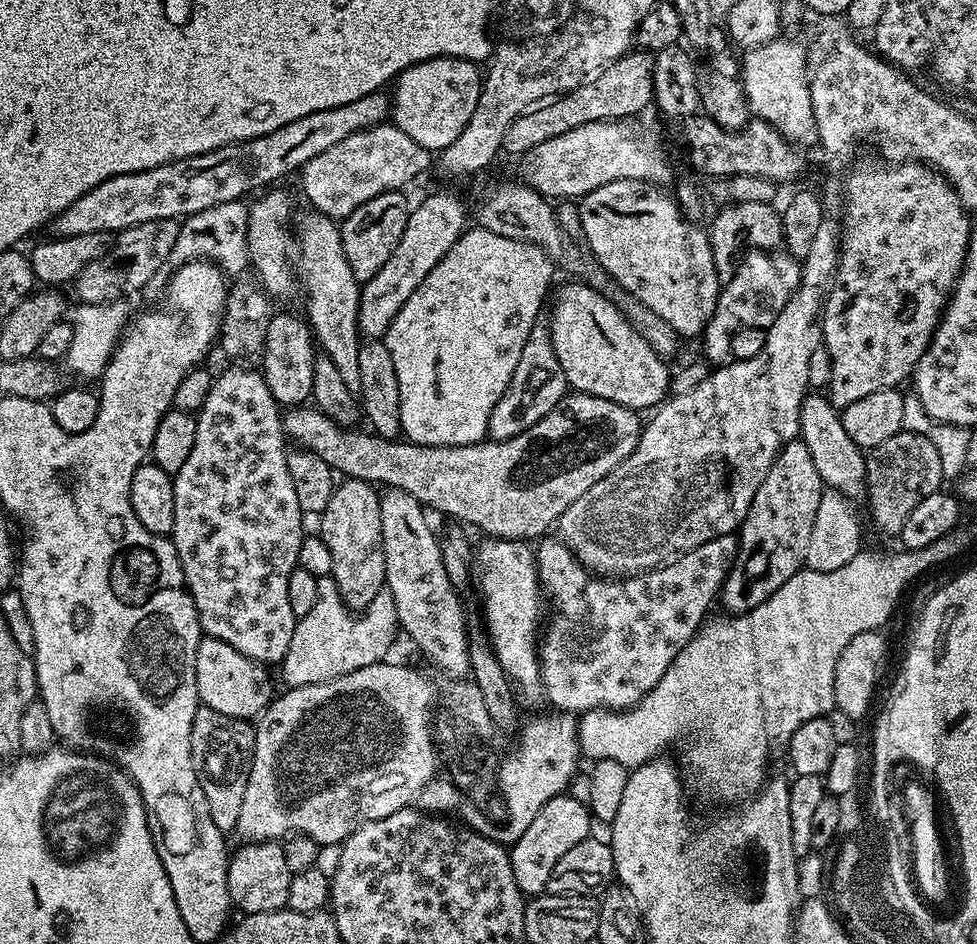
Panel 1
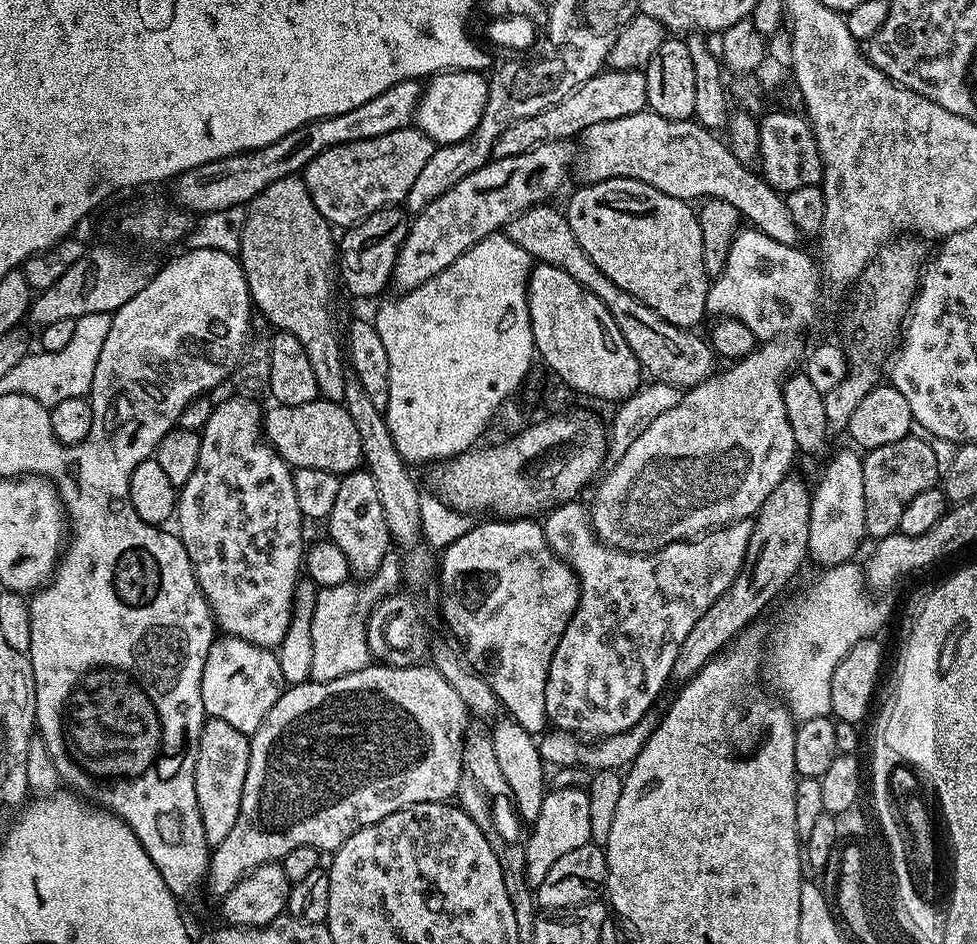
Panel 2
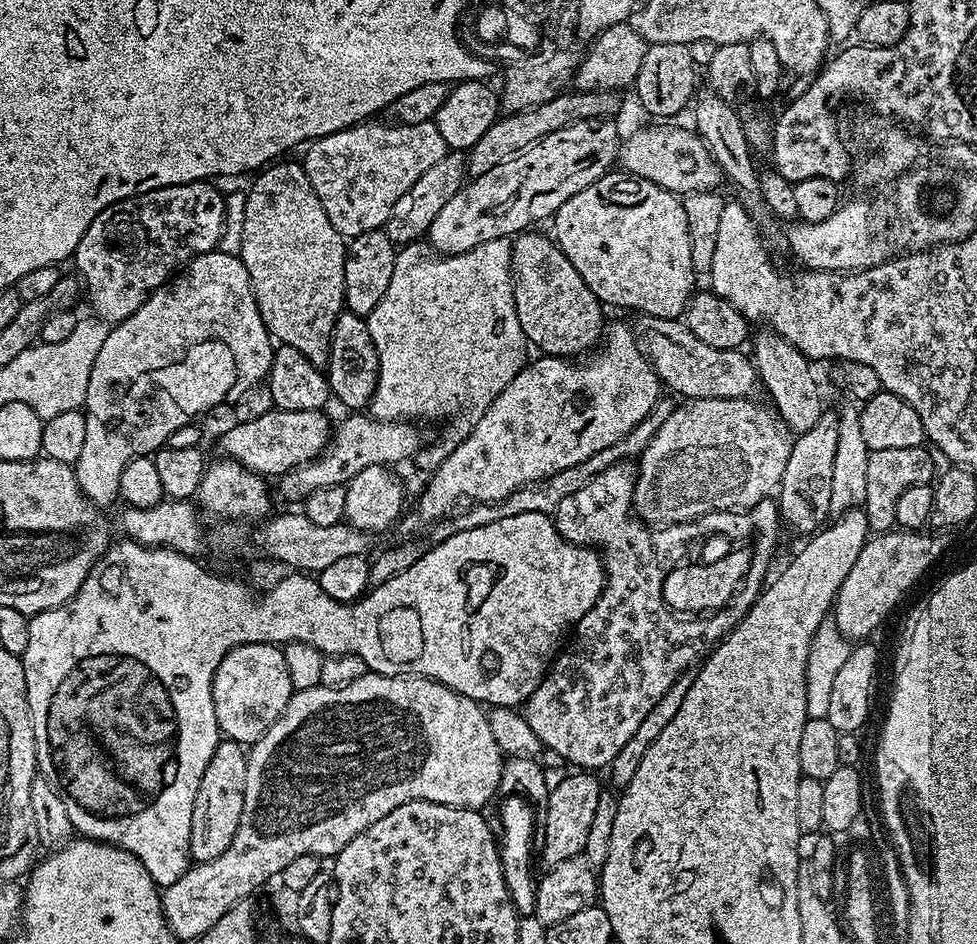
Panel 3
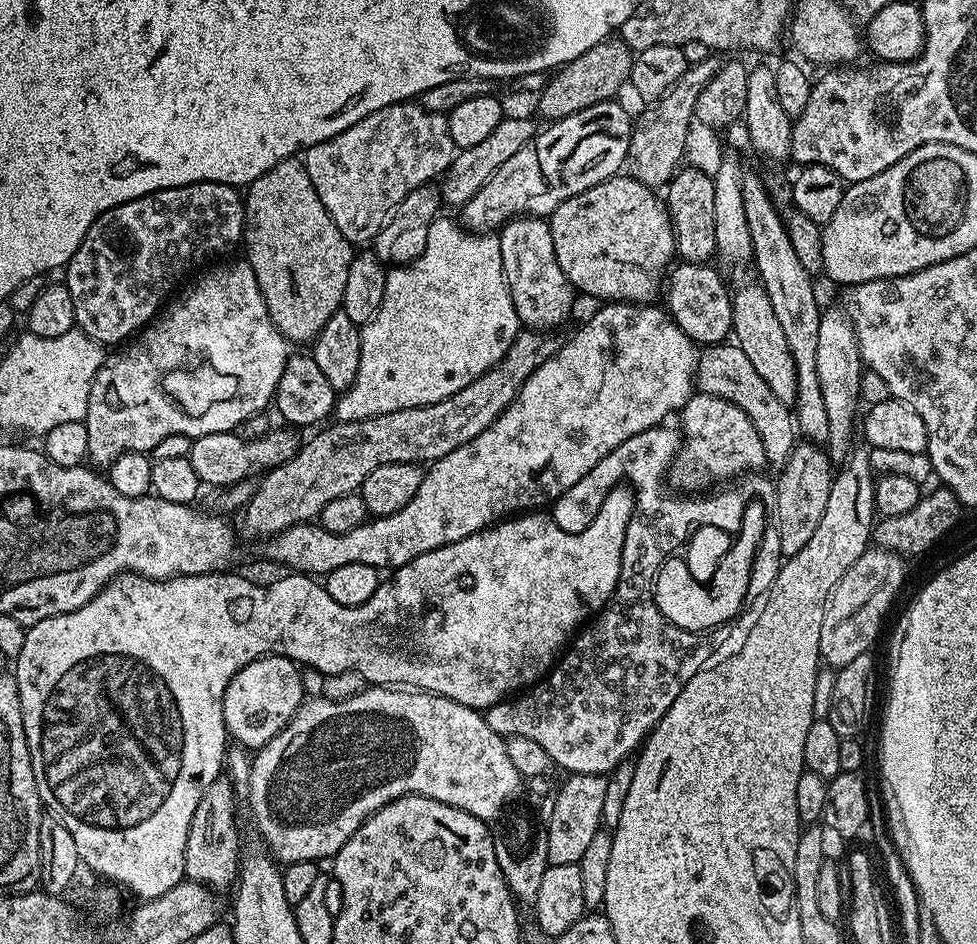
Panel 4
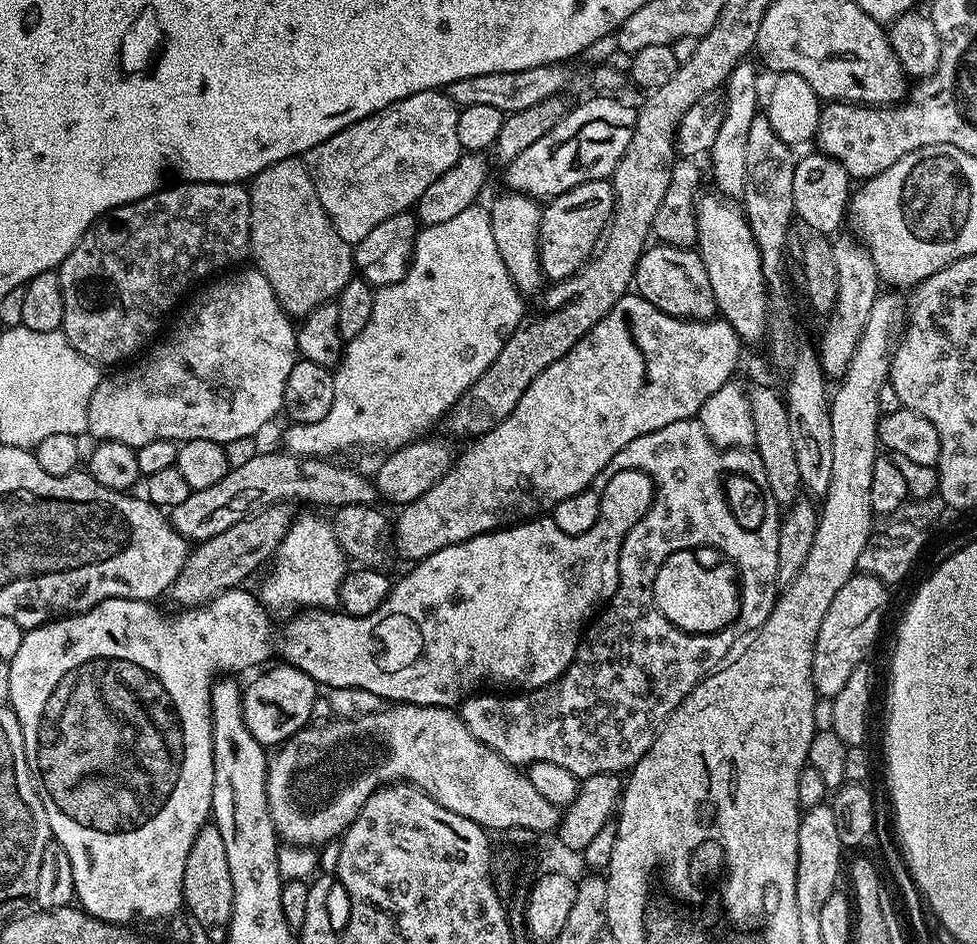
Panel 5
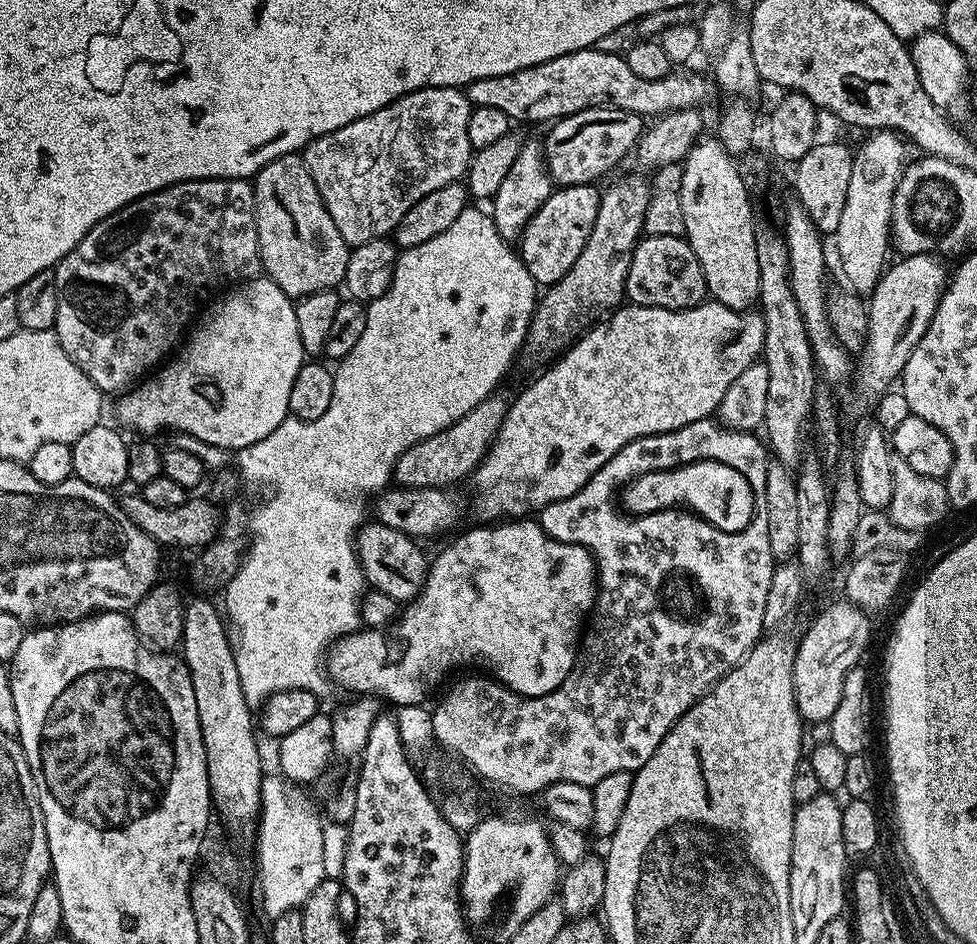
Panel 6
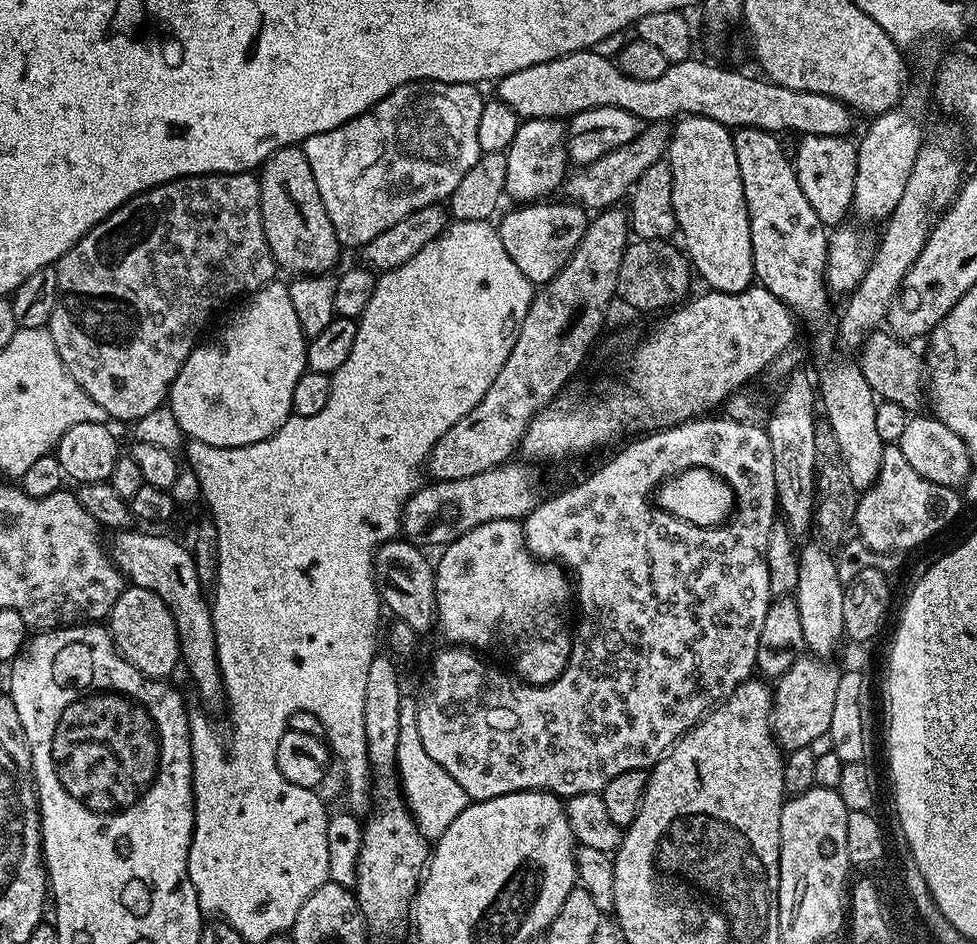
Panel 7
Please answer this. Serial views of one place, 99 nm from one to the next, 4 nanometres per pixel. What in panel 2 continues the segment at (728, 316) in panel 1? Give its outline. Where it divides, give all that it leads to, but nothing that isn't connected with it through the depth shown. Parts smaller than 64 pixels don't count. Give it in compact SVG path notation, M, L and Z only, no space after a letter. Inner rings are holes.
M751 226L737 232L730 246L730 254L726 254L726 266L722 266L722 274L718 274L708 286L706 313L709 317L729 316L745 326L756 335L757 341L771 342L777 338L787 337L787 332L800 332L808 328L816 320L816 303L820 300L820 284L822 273L817 261L803 252L803 247L774 242L766 234L762 234Z

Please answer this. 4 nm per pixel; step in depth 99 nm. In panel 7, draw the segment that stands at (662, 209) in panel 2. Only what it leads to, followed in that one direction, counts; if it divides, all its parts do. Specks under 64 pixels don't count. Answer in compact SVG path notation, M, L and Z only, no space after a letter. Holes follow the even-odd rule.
M533 202L527 206L513 207L513 212L508 212L498 220L498 231L502 246L506 246L506 254L514 258L514 266L526 274L528 281L533 286L549 284L556 275L564 269L566 262L574 254L578 242L582 242L582 234L588 229L589 213L578 204L563 202L564 204L548 204L552 202Z

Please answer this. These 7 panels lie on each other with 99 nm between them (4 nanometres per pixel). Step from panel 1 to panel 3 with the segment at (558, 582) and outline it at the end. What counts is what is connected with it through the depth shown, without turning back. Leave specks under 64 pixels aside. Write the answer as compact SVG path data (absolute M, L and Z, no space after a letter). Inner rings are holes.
M769 498L761 502L759 506L752 511L748 510L733 510L730 512L711 512L705 516L699 516L697 520L691 520L688 524L669 524L661 527L659 530L653 530L649 525L641 522L634 516L626 516L626 520L622 520L620 516L604 516L598 520L582 520L582 536L572 536L568 539L572 544L582 544L584 538L584 522L602 522L600 524L600 540L592 543L591 547L599 550L602 553L604 561L604 589L594 606L587 612L584 617L578 621L574 631L571 633L570 639L563 645L562 651L557 655L556 659L552 661L551 668L548 673L544 675L544 680L538 686L538 690L534 694L530 694L530 698L522 705L522 715L524 721L530 726L530 730L534 730L534 734L538 734L541 745L547 751L553 752L560 756L561 761L567 762L568 760L580 770L597 770L596 768L607 769L611 765L612 760L618 754L618 750L622 750L622 746L626 746L626 741L634 734L634 730L638 730L638 726L642 726L642 718L646 718L646 714L650 714L650 710L654 710L654 702L658 702L658 698L662 698L662 694L666 694L666 690L670 690L670 686L674 686L674 682L684 672L689 671L697 663L696 656L703 657L706 649L709 646L715 646L740 623L741 613L728 612L729 610L720 610L715 613L711 618L713 620L704 620L708 618L681 618L675 611L669 608L667 602L663 598L663 582L664 579L677 565L685 559L683 557L688 552L688 543L691 540L696 542L703 541L705 537L712 535L728 536L732 542L737 540L739 536L748 536L752 531L757 528L760 531L760 541L757 542L755 548L755 556L752 561L752 566L747 574L747 579L744 580L742 585L742 596L744 594L745 605L751 606L756 603L756 597L760 595L762 589L765 587L766 579L764 575L767 574L767 564L771 562L772 555L776 552L776 535L779 534L780 528L782 529L782 517L778 511L778 504L775 499Z

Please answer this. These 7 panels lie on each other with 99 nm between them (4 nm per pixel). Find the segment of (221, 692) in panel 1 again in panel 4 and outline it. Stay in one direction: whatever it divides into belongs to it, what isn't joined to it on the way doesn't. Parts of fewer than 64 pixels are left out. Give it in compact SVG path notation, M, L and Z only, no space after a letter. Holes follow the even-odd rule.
M263 656L242 666L242 670L230 678L230 686L226 686L224 695L224 725L228 728L229 737L248 750L265 748L288 725L290 718L294 718L306 699L301 673L294 661L285 656Z

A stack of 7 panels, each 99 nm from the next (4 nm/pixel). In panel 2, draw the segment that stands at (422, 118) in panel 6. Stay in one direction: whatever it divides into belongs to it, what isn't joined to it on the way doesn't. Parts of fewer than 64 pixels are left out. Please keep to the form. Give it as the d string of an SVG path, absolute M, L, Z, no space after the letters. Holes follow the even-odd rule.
M421 128L394 130L394 134L382 134L382 138L351 140L322 150L304 167L302 178L314 206L318 206L318 214L337 229L347 230L378 210L407 201L414 178L430 162L436 147Z

